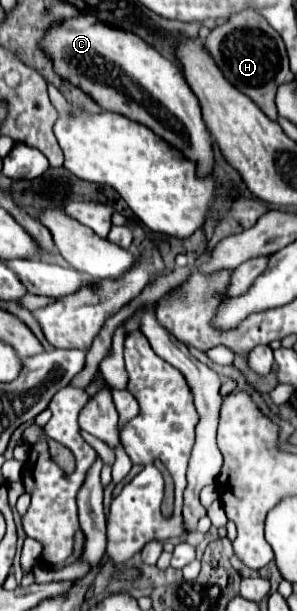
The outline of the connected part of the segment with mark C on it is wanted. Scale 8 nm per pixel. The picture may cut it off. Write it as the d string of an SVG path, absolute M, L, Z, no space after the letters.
M77 17L71 21L65 21L49 31L45 37L43 47L51 53L53 63L55 63L55 73L61 75L63 79L71 81L73 85L81 87L85 93L89 93L105 111L117 111L127 115L129 119L153 129L155 135L165 139L171 147L181 151L187 159L197 163L197 175L207 177L215 171L215 153L213 153L213 139L211 133L203 121L201 115L201 105L197 103L195 93L187 85L181 69L159 55L153 47L145 45L139 37L135 37L129 31L113 29L97 21L95 17Z

